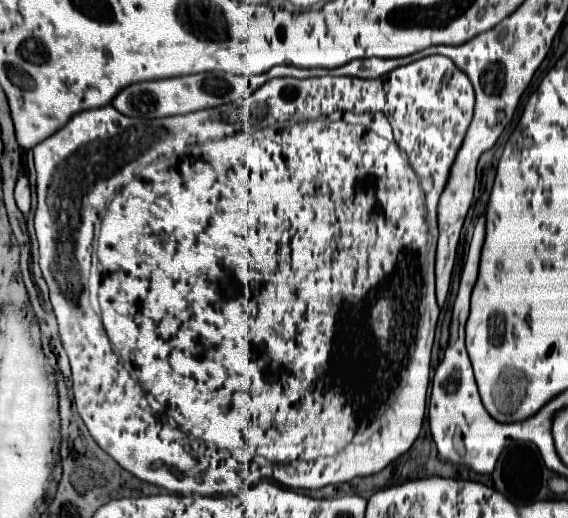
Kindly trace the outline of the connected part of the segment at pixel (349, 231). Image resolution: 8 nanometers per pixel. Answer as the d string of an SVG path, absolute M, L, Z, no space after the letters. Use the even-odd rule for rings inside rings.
M441 55L423 57L415 63L399 67L379 79L353 79L353 77L313 77L313 79L271 79L263 87L259 87L251 97L227 103L221 107L211 107L205 111L193 111L189 115L173 115L163 119L135 119L119 113L115 107L107 105L101 109L91 109L75 115L63 129L47 137L43 143L33 147L35 153L35 169L37 169L37 211L35 211L35 233L39 241L39 265L43 271L43 279L49 287L49 299L59 323L59 337L65 347L65 353L71 361L73 371L73 393L77 403L77 413L85 421L91 437L97 445L107 451L123 469L131 471L135 477L155 483L171 493L179 495L235 495L251 485L255 485L261 477L271 477L277 483L291 489L321 489L329 483L339 485L351 481L353 477L367 477L379 473L393 459L403 455L413 441L417 439L423 415L425 415L425 393L430 383L431 345L435 337L435 323L439 317L435 290L435 256L438 240L437 206L439 195L445 187L449 167L455 159L457 149L465 137L465 131L473 117L473 87L465 73L461 73L451 59ZM375 419L381 419L381 429L371 435L367 441L353 441L357 433L363 433ZM239 453L247 453L249 457L237 457Z

